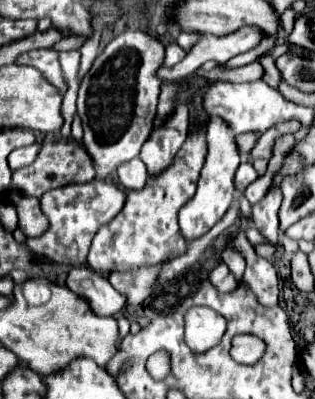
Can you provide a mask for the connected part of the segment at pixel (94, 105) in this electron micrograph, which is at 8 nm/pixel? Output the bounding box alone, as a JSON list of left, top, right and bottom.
[77,31,165,179]

